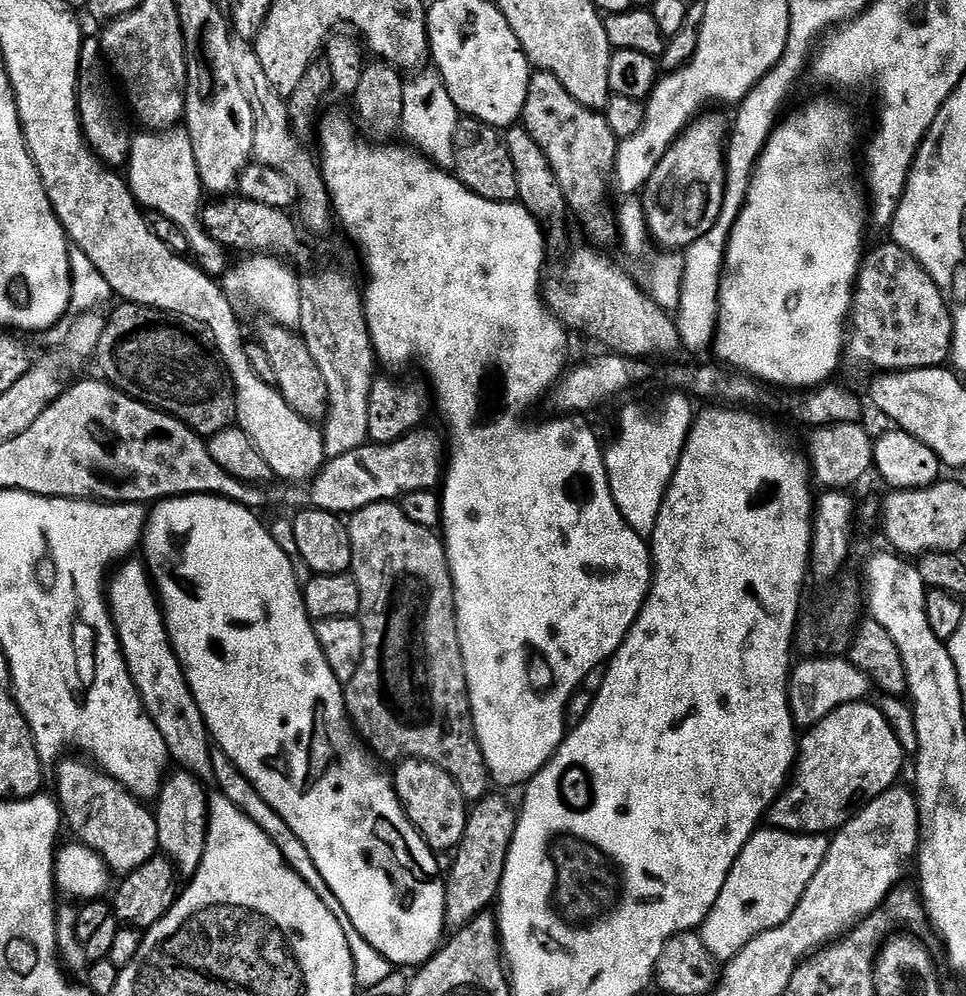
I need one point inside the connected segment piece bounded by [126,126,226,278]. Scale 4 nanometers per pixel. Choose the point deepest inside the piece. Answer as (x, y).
(162, 174)

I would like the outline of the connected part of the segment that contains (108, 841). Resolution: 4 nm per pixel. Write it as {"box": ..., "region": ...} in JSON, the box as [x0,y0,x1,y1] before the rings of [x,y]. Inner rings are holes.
{"box":[54,756,159,876],"region":[[[68,756],[57,763],[54,770],[57,803],[67,827],[69,824],[77,835],[75,837],[98,853],[109,871],[118,872],[120,876],[128,875],[152,860],[159,851],[155,815],[124,785],[97,765],[84,760]]]}

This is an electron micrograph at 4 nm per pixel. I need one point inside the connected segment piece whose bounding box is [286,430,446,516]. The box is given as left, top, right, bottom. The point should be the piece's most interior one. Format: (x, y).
(376, 473)

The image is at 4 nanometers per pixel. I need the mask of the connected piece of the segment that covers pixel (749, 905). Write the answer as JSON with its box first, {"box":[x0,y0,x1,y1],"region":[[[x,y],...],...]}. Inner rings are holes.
{"box":[698,826,829,962],"region":[[[764,826],[757,830],[746,842],[744,851],[738,854],[738,858],[722,886],[722,894],[718,894],[718,902],[714,902],[707,918],[698,929],[698,935],[704,940],[712,957],[717,961],[720,959],[720,962],[727,962],[764,931],[774,930],[786,923],[791,912],[799,905],[799,900],[803,898],[807,884],[822,866],[829,841],[829,837],[824,834],[783,832],[781,828],[771,826]]]}

